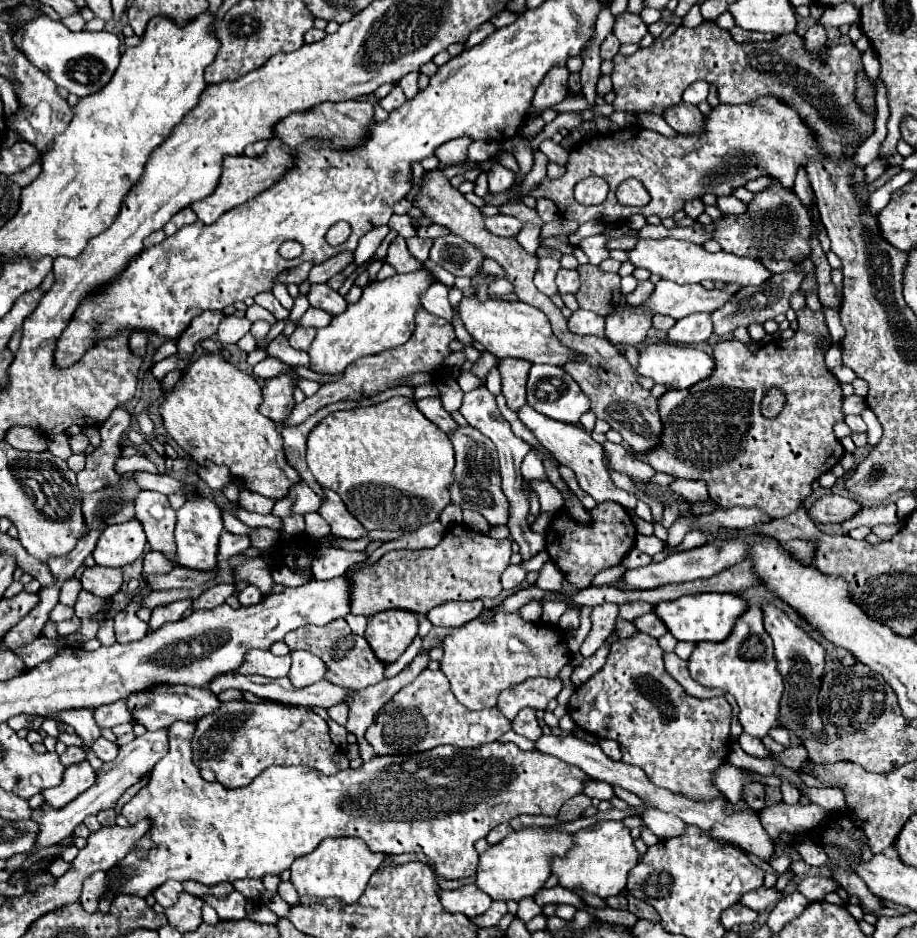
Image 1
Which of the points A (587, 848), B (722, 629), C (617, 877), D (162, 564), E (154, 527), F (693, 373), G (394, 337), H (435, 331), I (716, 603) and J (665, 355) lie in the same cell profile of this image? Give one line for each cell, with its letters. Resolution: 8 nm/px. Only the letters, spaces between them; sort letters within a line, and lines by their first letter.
A C
B I
D
E
F J
G
H

